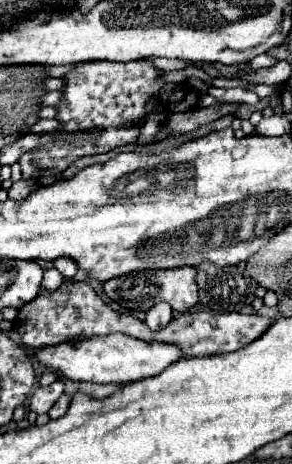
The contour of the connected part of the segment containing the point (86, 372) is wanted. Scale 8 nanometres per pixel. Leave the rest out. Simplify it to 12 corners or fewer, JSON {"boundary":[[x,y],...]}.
{"boundary":[[108,334],[38,350],[74,382],[128,384],[182,358],[180,346]]}

